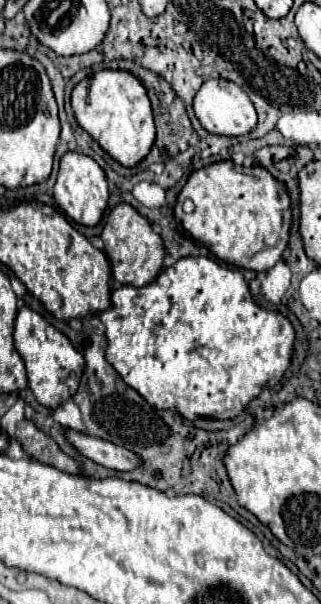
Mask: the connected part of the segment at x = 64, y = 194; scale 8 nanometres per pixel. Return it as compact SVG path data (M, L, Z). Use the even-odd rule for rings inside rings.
M66 152L60 158L60 170L54 184L54 200L74 222L84 226L96 226L108 202L108 178L94 158L80 152Z

